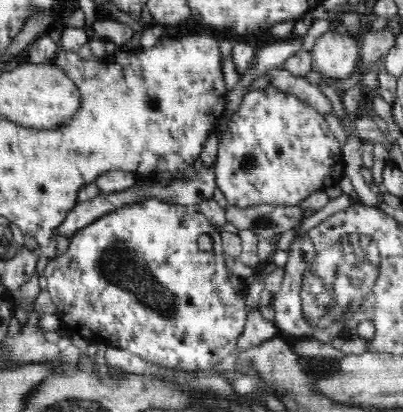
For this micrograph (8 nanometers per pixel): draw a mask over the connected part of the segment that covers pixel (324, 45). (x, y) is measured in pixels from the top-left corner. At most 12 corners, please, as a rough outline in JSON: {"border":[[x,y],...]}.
{"border":[[324,32],[312,47],[312,71],[333,80],[358,71],[359,45]]}

